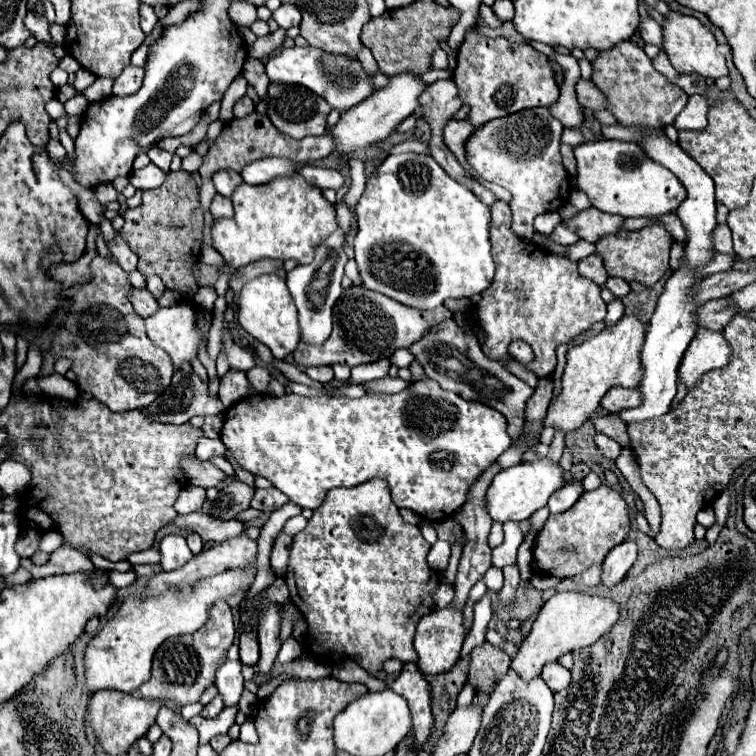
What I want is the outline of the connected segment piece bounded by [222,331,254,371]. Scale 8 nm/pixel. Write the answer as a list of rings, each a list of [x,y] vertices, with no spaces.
[[[224,331],[224,335],[222,335],[222,351],[226,353],[232,369],[248,371],[248,369],[254,365],[254,355],[248,353],[248,351],[244,351],[242,347],[238,347],[238,345],[232,341],[230,331]]]

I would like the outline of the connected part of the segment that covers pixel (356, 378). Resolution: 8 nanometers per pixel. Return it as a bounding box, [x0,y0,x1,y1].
[352,359,390,383]

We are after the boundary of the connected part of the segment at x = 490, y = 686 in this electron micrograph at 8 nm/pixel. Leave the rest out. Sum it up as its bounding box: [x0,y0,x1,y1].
[468,645,510,695]

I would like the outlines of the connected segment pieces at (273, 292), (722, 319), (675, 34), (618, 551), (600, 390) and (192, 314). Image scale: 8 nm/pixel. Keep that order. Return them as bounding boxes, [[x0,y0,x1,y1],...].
[[238,275,300,359],[700,297,736,331],[662,11,728,79],[600,539,636,589],[544,315,646,433],[146,301,200,369]]

